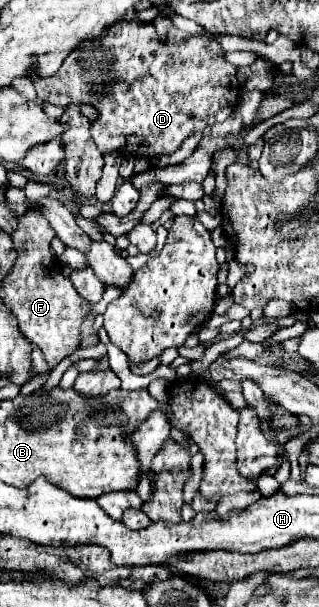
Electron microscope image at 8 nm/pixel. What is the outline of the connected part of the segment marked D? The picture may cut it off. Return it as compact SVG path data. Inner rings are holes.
M130 18L110 26L98 42L84 42L84 46L78 46L64 60L64 66L56 74L50 78L38 78L34 88L40 102L50 102L54 106L66 108L68 104L80 102L94 104L100 110L100 120L92 124L92 138L102 154L118 150L134 156L154 158L162 154L174 154L192 134L208 132L214 124L230 118L238 96L228 96L228 88L240 88L236 70L236 66L224 60L224 50L212 38L212 34L194 36L172 28L168 32L168 42L162 44L152 24Z

